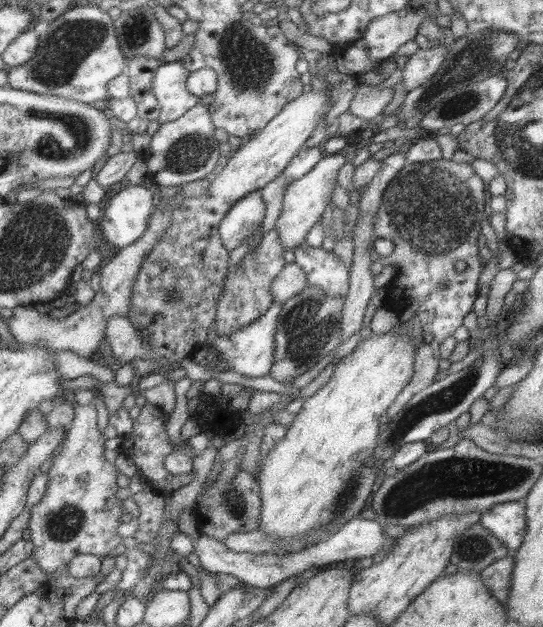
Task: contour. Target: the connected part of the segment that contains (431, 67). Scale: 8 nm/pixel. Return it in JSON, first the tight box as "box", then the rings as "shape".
{"box":[401,44,447,91],"shape":[[[441,44],[429,50],[417,49],[415,54],[408,58],[402,70],[401,81],[405,90],[411,91],[432,78],[443,63],[446,52],[447,50]]]}

